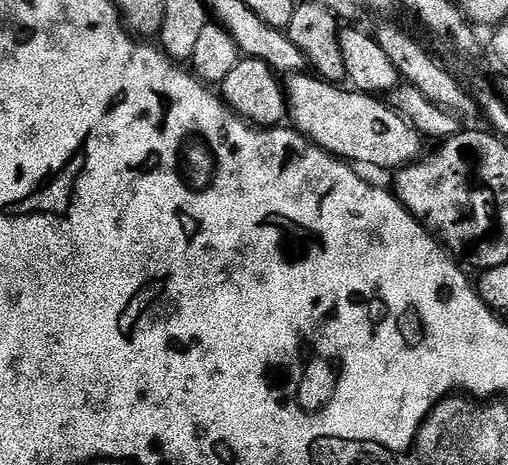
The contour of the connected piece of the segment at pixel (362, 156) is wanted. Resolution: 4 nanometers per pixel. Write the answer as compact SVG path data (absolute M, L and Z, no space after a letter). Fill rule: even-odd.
M308 72L287 75L286 97L291 125L305 138L309 138L317 146L321 146L328 153L335 154L337 158L349 164L359 164L361 167L377 166L380 170L395 172L401 166L409 166L421 157L422 136L397 110L393 110L387 101L379 97L362 94L355 88L345 88L340 84L326 82Z

